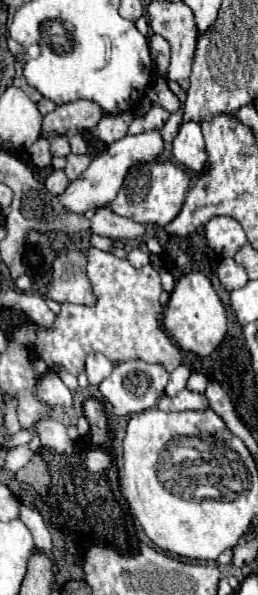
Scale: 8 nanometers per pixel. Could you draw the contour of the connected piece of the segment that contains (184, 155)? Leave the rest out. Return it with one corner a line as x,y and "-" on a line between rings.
182,123
172,145
172,153
188,171
202,175
208,165
204,139
198,123

